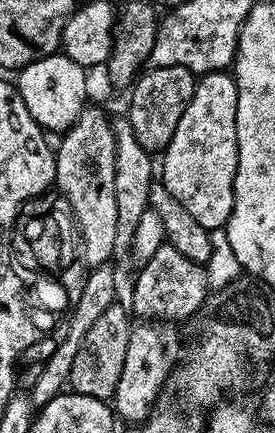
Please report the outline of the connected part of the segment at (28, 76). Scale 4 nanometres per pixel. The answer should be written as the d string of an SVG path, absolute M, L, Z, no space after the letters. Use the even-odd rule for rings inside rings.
M56 54L35 60L32 64L26 64L24 68L18 69L17 76L19 76L17 87L29 114L33 114L35 121L48 133L66 132L68 128L75 125L77 118L88 103L88 69L82 68L68 56Z

